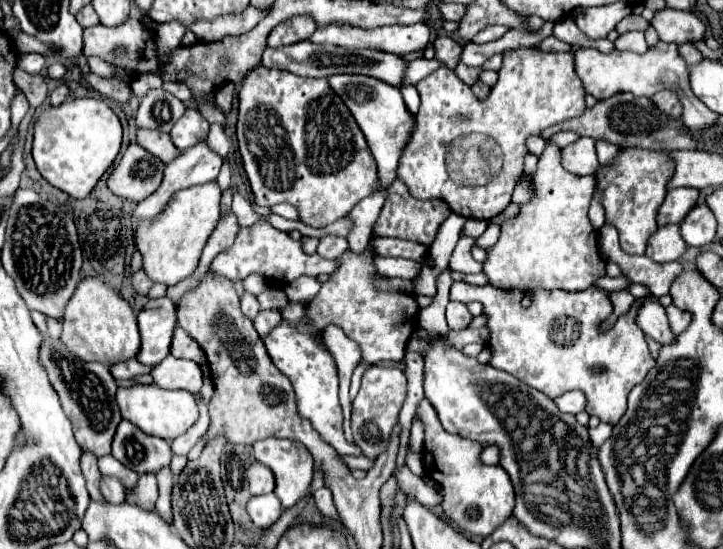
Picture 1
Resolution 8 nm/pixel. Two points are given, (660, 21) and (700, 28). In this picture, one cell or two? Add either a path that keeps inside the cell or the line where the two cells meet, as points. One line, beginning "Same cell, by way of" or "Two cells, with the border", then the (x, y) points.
Same cell, by way of (686, 19)

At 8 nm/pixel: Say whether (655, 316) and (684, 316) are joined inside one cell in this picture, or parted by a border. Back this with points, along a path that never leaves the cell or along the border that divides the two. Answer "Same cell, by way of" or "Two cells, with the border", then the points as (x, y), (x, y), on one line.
Two cells, with the border (665, 308), (670, 322), (670, 327), (673, 329), (673, 332), (677, 335)

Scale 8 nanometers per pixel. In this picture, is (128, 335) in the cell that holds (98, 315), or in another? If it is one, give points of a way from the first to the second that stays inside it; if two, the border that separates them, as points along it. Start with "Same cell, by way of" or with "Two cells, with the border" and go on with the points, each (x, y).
Same cell, by way of (113, 327)

